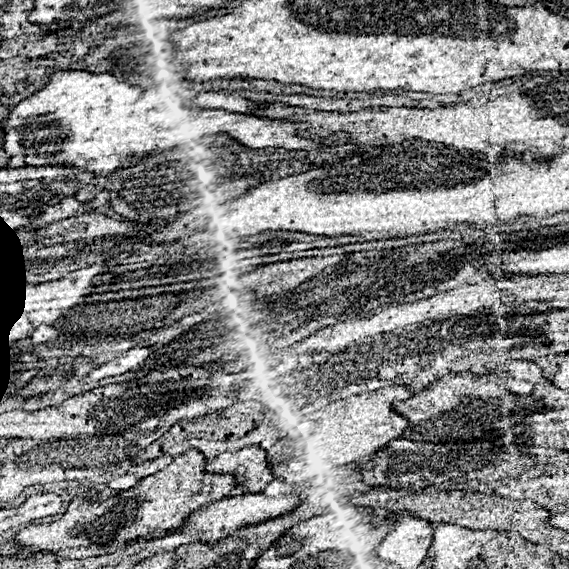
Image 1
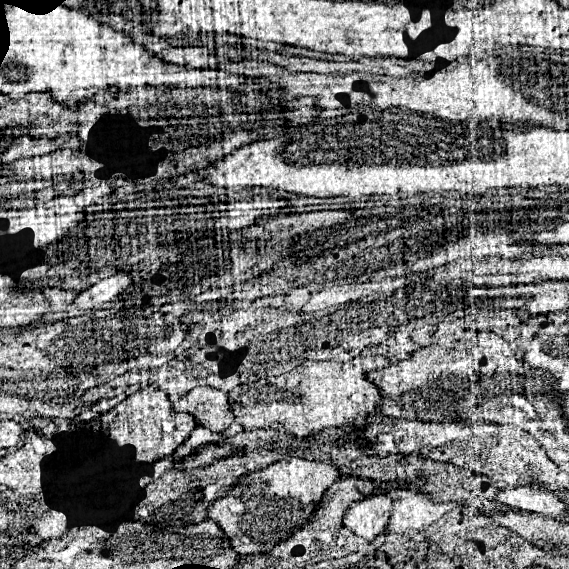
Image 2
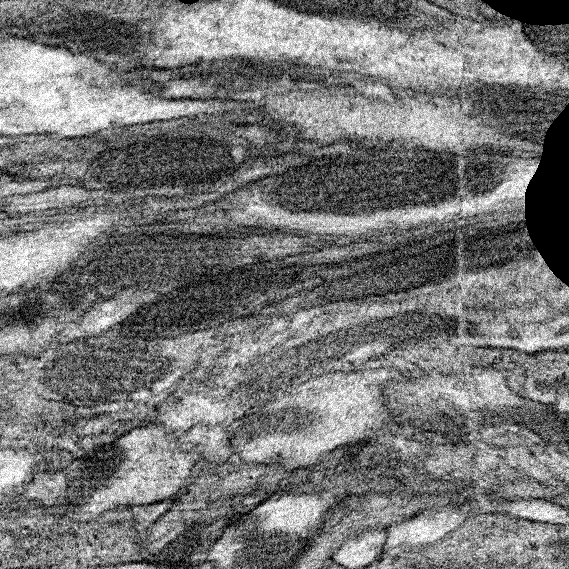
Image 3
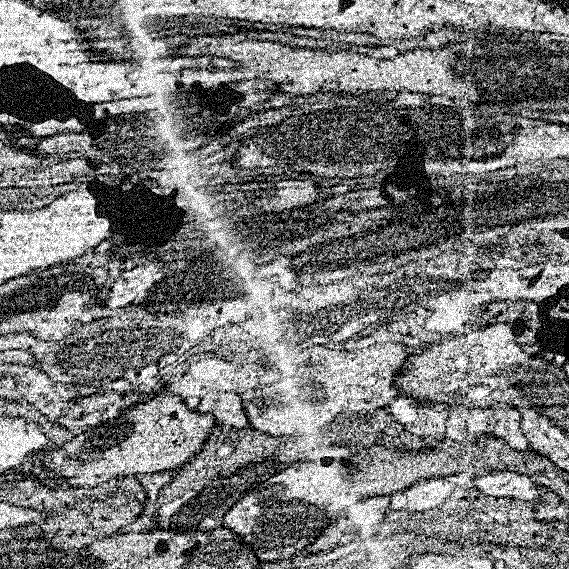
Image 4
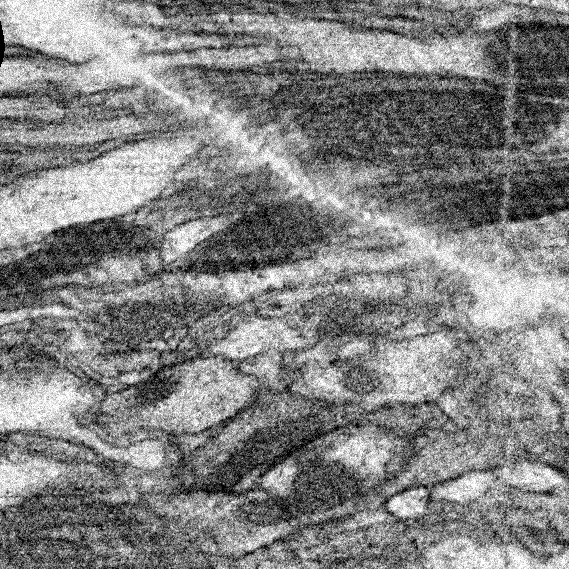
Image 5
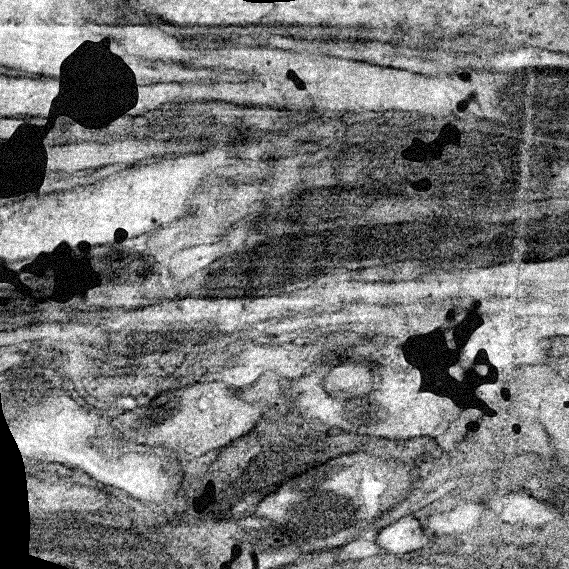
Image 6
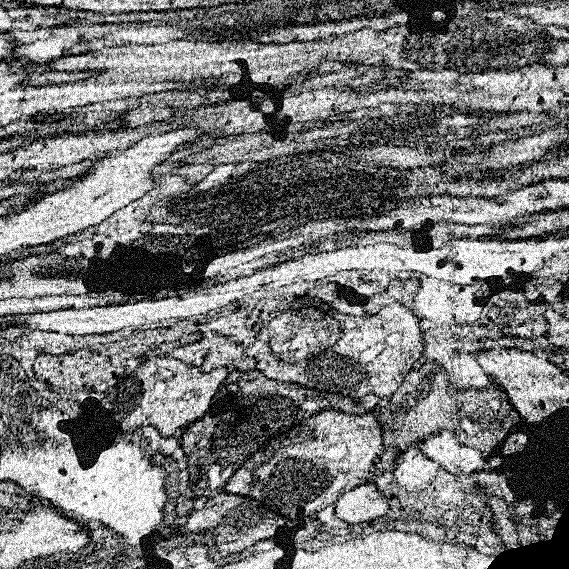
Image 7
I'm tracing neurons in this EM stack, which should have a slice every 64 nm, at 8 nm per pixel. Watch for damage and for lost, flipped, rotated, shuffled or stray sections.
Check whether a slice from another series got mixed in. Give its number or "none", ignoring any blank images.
none

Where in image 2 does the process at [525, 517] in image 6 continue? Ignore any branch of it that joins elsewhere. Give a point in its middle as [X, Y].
[525, 499]

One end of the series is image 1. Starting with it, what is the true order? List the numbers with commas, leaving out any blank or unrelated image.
1, 2, 3, 4, 5, 6, 7

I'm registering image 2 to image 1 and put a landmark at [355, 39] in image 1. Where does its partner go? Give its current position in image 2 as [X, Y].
[344, 7]

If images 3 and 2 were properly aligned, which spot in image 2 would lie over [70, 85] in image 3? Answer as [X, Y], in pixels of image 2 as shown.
[65, 42]

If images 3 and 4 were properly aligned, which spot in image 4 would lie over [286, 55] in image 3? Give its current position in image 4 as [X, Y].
[282, 24]

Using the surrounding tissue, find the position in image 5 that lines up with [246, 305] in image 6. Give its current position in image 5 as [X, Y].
[248, 277]

